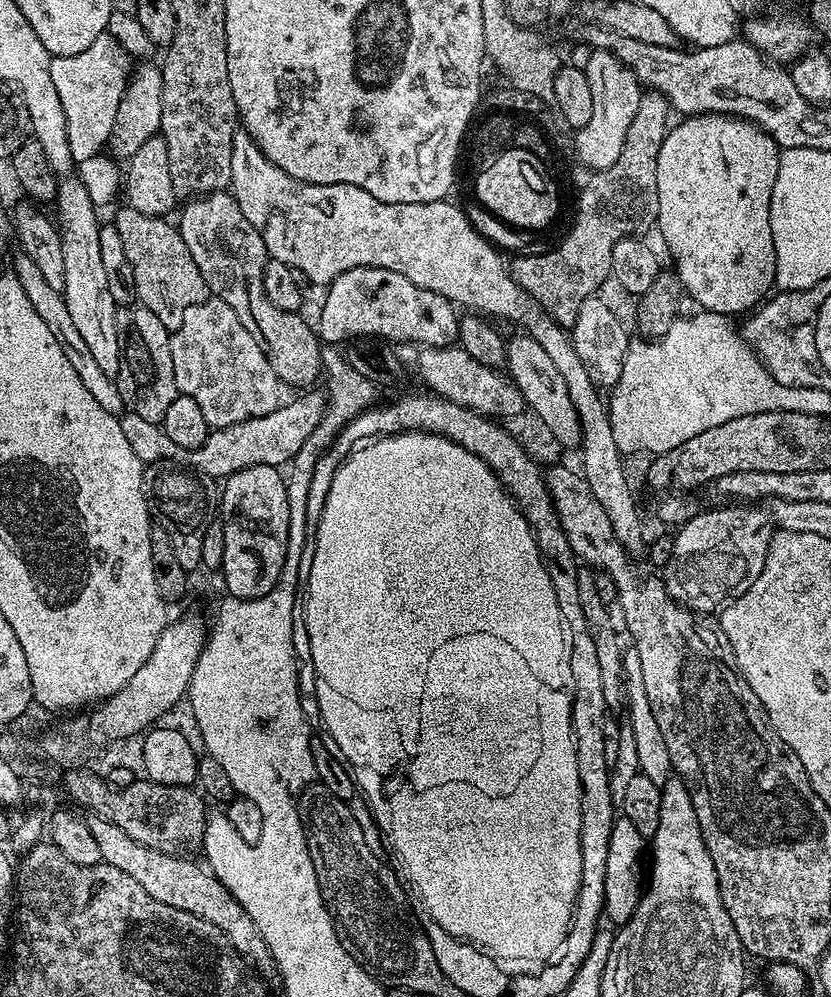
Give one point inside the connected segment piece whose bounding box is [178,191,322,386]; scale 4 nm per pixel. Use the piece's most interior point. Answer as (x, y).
(230, 253)

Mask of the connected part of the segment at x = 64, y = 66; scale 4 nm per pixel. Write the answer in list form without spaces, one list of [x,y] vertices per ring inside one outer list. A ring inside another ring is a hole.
[[[107,31],[98,34],[82,54],[53,56],[50,79],[54,82],[54,90],[58,90],[62,114],[66,114],[66,138],[73,161],[94,158],[105,151],[114,130],[118,104],[134,69],[134,61],[128,56],[131,56],[129,49],[123,48]]]

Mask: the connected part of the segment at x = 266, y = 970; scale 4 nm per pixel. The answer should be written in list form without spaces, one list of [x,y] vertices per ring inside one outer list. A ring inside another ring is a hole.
[[[89,815],[87,822],[90,834],[94,834],[98,842],[98,850],[102,850],[103,863],[130,874],[130,878],[139,882],[146,894],[158,898],[158,902],[166,902],[166,906],[174,906],[174,910],[186,910],[186,914],[194,914],[206,922],[214,922],[214,926],[218,926],[218,930],[226,934],[234,950],[238,950],[238,954],[244,957],[255,971],[257,968],[264,976],[270,975],[271,972],[273,975],[272,952],[266,946],[258,926],[254,926],[250,914],[246,914],[244,907],[225,890],[223,884],[207,867],[199,868],[194,861],[183,860],[185,857],[180,854],[169,854],[162,850],[154,850],[150,846],[142,846],[134,842],[134,838],[126,834],[126,830],[121,830],[114,826],[114,822],[101,816]]]

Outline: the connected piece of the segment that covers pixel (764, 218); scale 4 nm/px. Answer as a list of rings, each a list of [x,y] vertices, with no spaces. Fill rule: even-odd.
[[[689,116],[679,122],[681,124],[673,123],[669,127],[662,142],[662,150],[658,150],[658,233],[660,232],[673,262],[676,263],[674,271],[680,278],[683,291],[696,298],[705,312],[717,312],[720,316],[736,318],[739,312],[751,313],[773,291],[776,282],[776,251],[770,230],[770,198],[774,182],[778,178],[782,150],[774,142],[774,138],[770,138],[770,134],[763,132],[757,124],[735,116]]]

